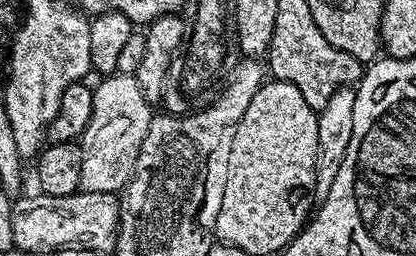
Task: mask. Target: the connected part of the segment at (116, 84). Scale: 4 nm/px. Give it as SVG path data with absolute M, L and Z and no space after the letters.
M112 74L102 77L99 85L93 88L93 114L81 137L81 182L80 189L85 192L122 193L124 186L133 174L133 166L137 162L137 154L141 154L141 142L145 142L145 134L151 125L153 105L141 94L141 86L134 76Z

